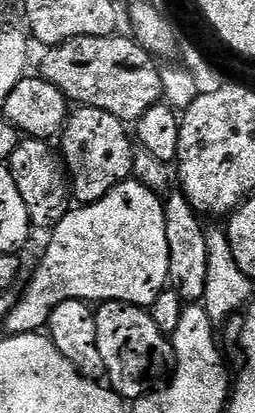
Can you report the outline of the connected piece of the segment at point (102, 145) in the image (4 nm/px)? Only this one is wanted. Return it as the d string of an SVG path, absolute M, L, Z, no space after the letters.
M78 105L66 116L66 125L60 132L61 158L68 172L69 190L75 204L85 205L100 201L118 183L125 183L133 173L135 144L122 123L104 109Z

